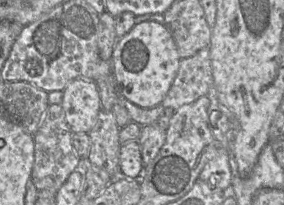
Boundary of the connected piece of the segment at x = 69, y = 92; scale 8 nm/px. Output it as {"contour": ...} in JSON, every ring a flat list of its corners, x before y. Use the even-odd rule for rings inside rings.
{"contour":[[75,79,63,90,61,106,72,133,89,133,94,127,101,99,95,81]]}

